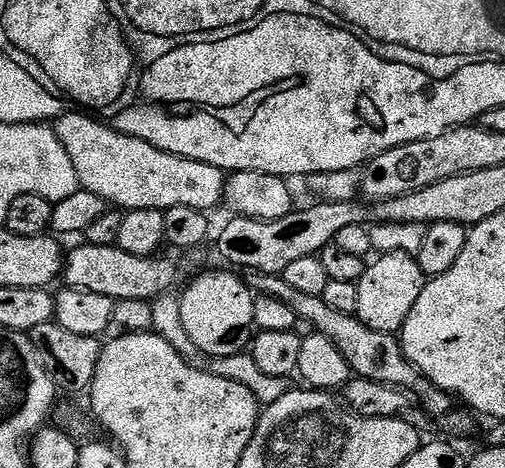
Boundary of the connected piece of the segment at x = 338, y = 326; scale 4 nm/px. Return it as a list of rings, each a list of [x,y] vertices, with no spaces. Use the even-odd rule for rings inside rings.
[[[284,289],[281,294],[282,301],[287,303],[300,319],[306,320],[314,326],[318,333],[324,334],[330,342],[339,349],[341,356],[351,365],[352,375],[364,378],[366,382],[379,382],[382,386],[392,386],[403,392],[412,390],[423,397],[423,406],[435,418],[447,418],[443,426],[455,438],[463,438],[474,428],[476,419],[466,418],[463,414],[451,414],[457,405],[452,395],[444,393],[434,384],[420,376],[419,372],[403,355],[403,349],[397,341],[395,334],[378,334],[375,330],[368,329],[354,313],[341,314],[333,310],[323,298],[305,296],[301,292]]]

